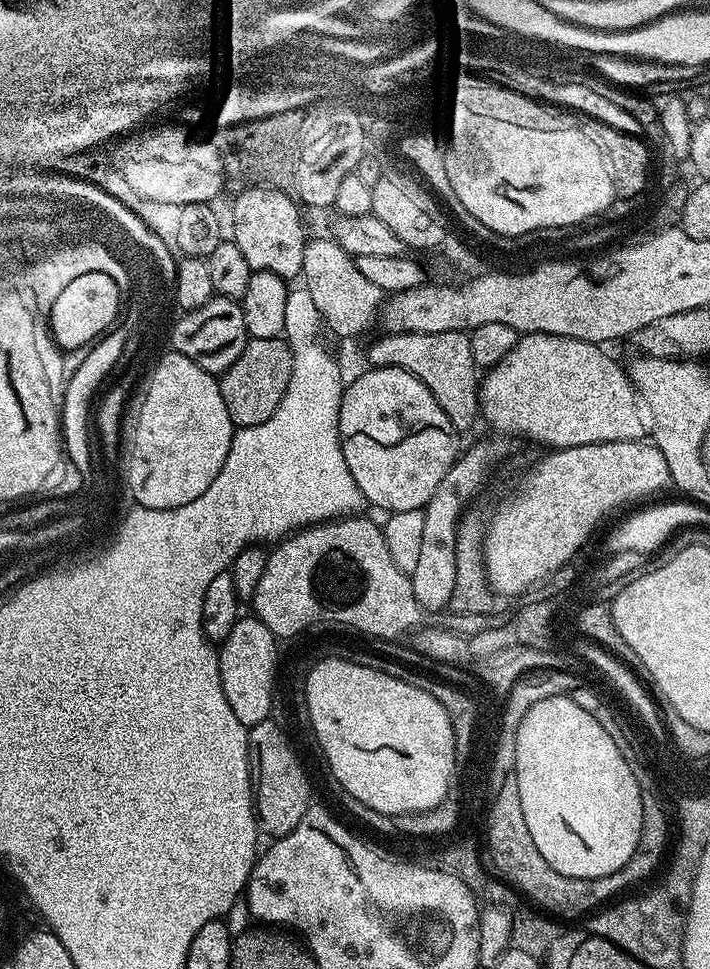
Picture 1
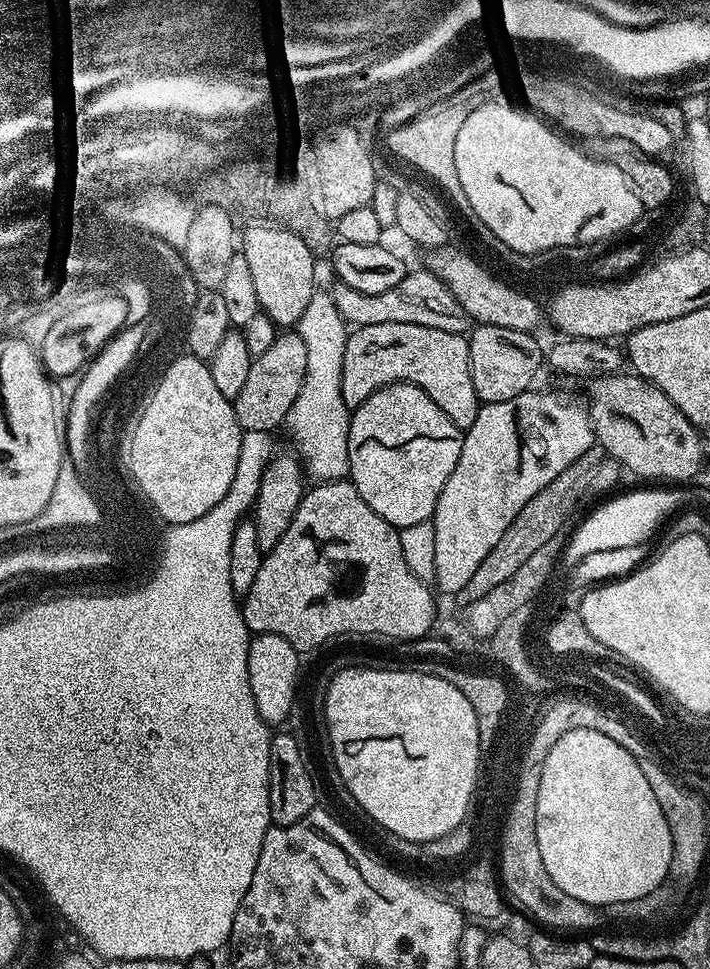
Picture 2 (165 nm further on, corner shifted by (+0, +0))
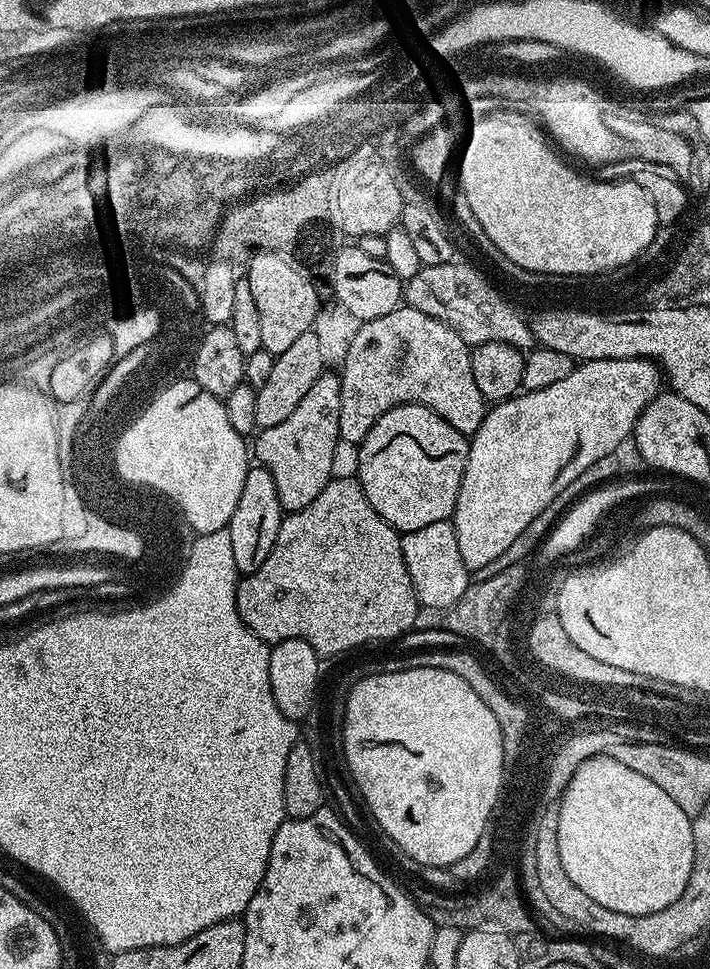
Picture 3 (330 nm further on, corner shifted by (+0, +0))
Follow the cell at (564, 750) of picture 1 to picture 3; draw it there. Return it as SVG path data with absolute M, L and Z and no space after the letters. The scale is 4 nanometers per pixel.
M612 755L592 756L589 760L580 763L578 770L572 776L572 780L569 781L564 795L559 800L556 818L558 858L561 860L562 869L566 872L567 878L573 881L587 897L594 898L595 902L598 902L607 910L617 911L620 915L642 916L652 914L655 911L664 910L672 902L677 902L683 891L686 890L687 883L690 882L691 868L694 866L694 834L690 834L690 825L684 820L678 802L674 802L669 794L666 794L654 782L650 782L645 775L630 770L622 762L616 761Z

